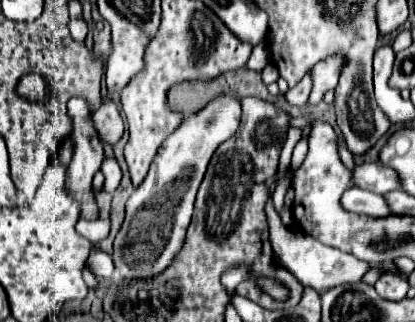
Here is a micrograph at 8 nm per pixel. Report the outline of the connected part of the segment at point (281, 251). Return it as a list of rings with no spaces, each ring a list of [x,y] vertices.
[[[271,199],[267,201],[267,219],[269,219],[269,231],[271,231],[271,245],[273,245],[277,261],[283,267],[287,267],[299,279],[299,283],[303,287],[313,287],[315,291],[323,293],[323,289],[331,289],[331,285],[361,281],[361,277],[371,269],[371,263],[367,263],[367,261],[359,261],[355,257],[351,257],[349,253],[327,247],[321,241],[317,241],[315,237],[311,237],[309,233],[291,231],[289,227],[285,227],[281,223],[277,211],[273,209]]]

